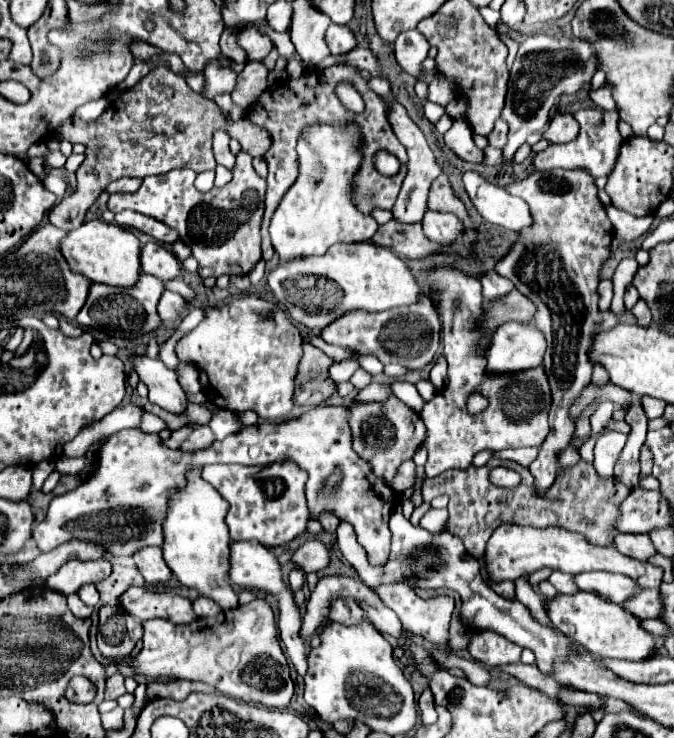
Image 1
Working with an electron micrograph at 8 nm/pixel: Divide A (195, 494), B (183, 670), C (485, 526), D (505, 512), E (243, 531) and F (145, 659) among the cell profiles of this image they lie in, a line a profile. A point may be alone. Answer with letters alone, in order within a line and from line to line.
A
B F
C D
E

